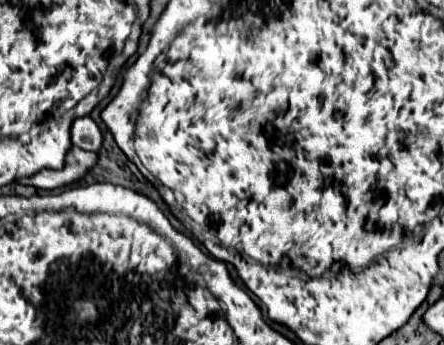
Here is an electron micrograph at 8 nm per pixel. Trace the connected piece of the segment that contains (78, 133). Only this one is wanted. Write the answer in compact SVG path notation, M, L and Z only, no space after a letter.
M90 117L74 119L70 131L72 131L70 133L72 145L78 145L78 147L94 151L94 153L102 147L102 133L100 133L98 125Z

